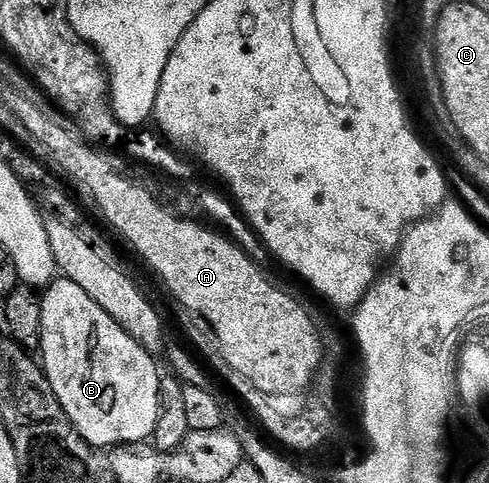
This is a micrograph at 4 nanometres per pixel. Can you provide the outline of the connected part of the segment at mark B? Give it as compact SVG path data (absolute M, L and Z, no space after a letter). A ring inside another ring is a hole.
M65 277L55 278L42 296L42 334L40 336L40 366L46 373L50 388L74 426L74 432L91 448L109 449L119 445L149 440L158 420L160 397L160 370L154 364L155 356L145 351L80 285Z

